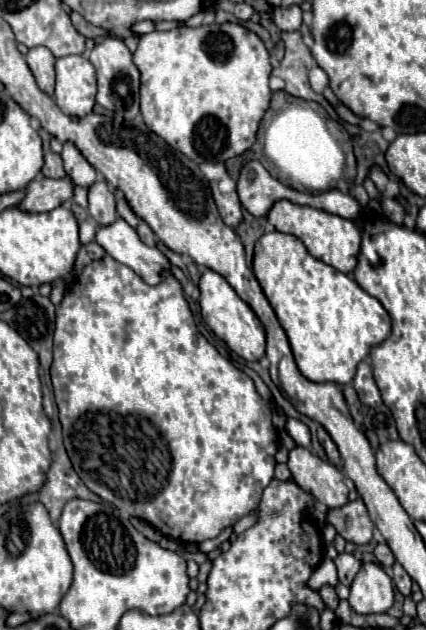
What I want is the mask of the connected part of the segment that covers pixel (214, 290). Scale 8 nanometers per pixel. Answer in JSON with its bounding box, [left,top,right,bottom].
[198,270,266,362]

